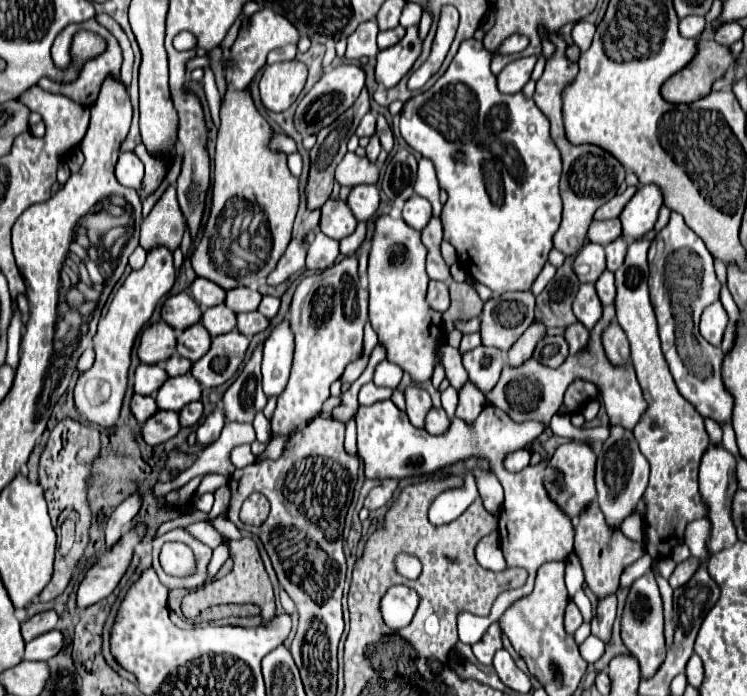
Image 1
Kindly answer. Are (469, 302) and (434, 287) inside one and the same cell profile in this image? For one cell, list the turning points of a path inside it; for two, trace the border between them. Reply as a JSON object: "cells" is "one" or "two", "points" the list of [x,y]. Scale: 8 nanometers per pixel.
{"cells":"two","points":[[442,313],[447,312],[451,305],[448,283]]}

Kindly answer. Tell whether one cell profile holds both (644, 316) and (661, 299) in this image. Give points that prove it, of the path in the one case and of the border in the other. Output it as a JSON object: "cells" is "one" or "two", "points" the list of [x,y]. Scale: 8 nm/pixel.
{"cells":"two","points":[[651,246],[648,251],[648,289],[659,329],[660,347],[662,347],[664,359],[667,360],[668,366]]}

